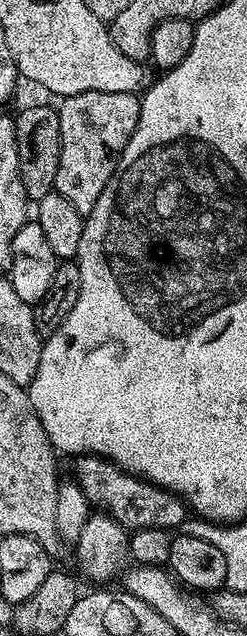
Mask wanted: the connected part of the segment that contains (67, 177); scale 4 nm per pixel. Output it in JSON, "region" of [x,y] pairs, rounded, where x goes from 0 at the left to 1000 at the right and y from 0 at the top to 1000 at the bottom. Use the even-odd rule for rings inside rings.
{"region":[[[324,145],[308,151],[247,156],[231,168],[243,228],[219,299],[259,308],[259,314],[308,327],[308,333],[336,340],[360,336],[405,302],[421,302],[462,274],[478,244],[559,200],[571,175],[571,159],[547,149],[502,145]]]}

